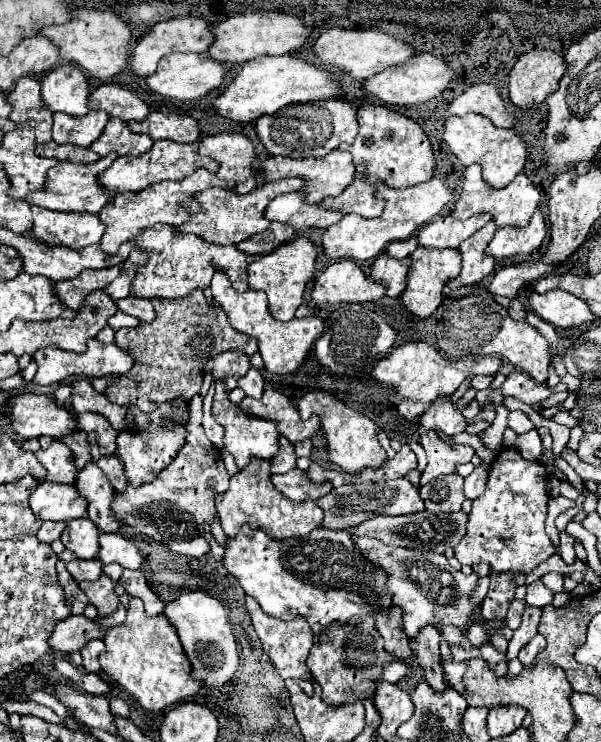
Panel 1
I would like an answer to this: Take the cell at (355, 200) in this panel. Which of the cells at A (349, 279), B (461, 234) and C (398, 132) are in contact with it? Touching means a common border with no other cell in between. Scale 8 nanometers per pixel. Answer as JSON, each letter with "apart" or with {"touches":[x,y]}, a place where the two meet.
{"A":"apart","B":"apart","C":{"touches":[369,180]}}

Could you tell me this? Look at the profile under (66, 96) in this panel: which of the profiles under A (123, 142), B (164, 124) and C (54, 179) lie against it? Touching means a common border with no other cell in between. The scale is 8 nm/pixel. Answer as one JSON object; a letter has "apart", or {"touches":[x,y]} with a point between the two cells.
{"A":"apart","B":"apart","C":"apart"}

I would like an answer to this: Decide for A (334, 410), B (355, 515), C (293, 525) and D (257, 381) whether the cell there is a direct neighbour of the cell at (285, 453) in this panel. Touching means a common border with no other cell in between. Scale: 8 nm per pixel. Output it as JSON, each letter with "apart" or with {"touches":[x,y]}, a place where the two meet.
{"A":"apart","B":"apart","C":{"touches":[271,466]},"D":"apart"}

